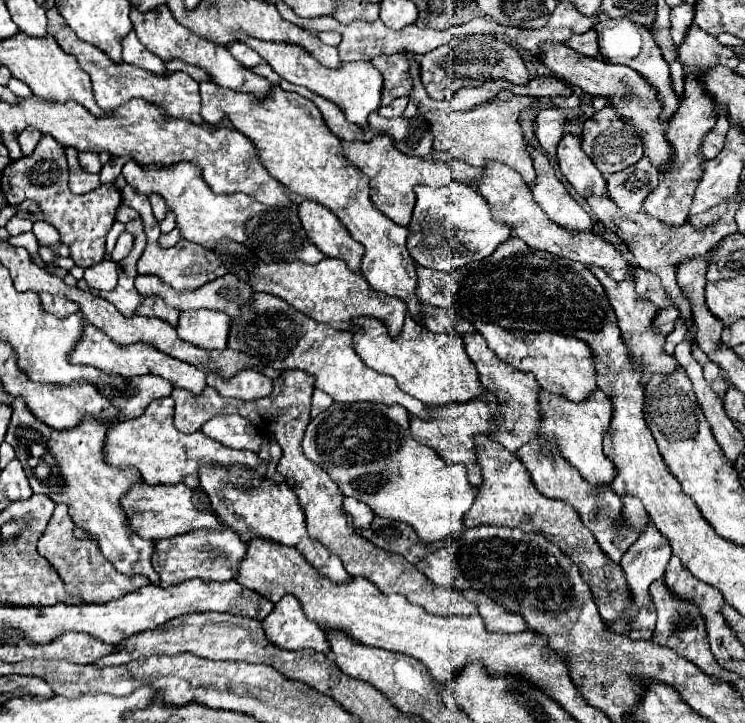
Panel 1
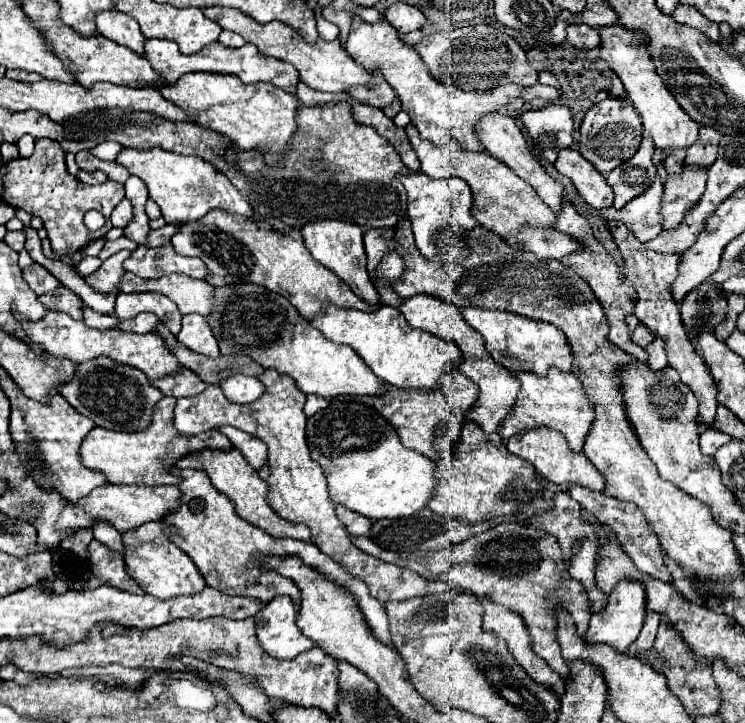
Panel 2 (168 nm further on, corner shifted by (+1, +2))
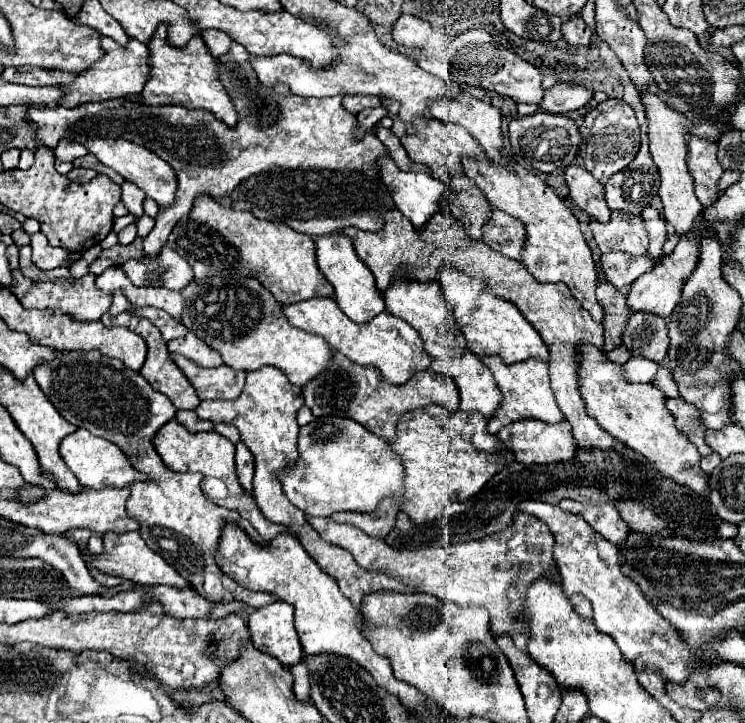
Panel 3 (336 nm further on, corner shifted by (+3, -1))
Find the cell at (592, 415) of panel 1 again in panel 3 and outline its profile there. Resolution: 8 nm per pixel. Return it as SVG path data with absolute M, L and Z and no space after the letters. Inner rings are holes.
M498 355L490 357L480 357L480 361L492 371L498 389L502 391L502 403L494 411L492 419L488 419L488 433L498 433L504 425L510 425L512 421L518 419L540 419L544 423L558 423L564 421L564 415L560 413L554 393L550 389L550 379L548 379L548 363L542 359L528 359L520 363L504 363Z

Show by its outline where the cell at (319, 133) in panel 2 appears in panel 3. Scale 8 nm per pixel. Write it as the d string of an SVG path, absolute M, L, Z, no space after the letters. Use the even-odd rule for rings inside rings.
M232 43L228 53L220 55L218 61L218 75L220 81L230 95L236 111L238 111L238 125L234 129L228 129L212 117L212 113L196 109L188 111L178 105L164 105L164 107L148 107L144 103L132 103L130 99L110 99L100 103L84 103L74 109L30 109L30 121L38 127L36 139L44 143L46 147L56 147L60 137L68 141L86 141L92 137L104 137L104 139L128 139L132 143L138 143L150 151L154 151L158 157L162 157L168 165L172 165L178 189L176 199L168 207L160 207L156 215L154 229L142 239L144 243L144 257L158 257L162 245L166 243L170 231L178 223L182 215L186 215L192 209L192 203L196 195L208 193L212 195L220 205L240 209L240 211L252 211L260 219L268 221L280 221L294 231L322 237L346 227L358 227L362 231L378 231L382 229L382 213L388 209L394 209L392 197L388 189L384 189L376 159L380 155L388 155L388 151L380 145L378 137L368 133L364 139L356 141L356 117L348 113L342 107L342 95L326 97L326 99L304 99L298 95L292 95L288 85L276 83L272 87L264 87L254 69L250 67L248 51Z

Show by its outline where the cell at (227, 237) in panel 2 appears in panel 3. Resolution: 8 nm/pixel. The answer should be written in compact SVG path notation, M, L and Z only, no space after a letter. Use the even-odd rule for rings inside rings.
M198 195L194 203L190 213L172 229L166 245L190 263L196 281L204 281L206 275L228 277L232 273L256 277L282 305L334 295L332 285L316 265L316 245L312 237L296 233L284 223L256 219L248 211L222 207L210 195Z

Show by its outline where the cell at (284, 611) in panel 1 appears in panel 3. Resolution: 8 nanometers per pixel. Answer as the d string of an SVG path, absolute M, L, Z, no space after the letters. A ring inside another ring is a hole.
M274 601L256 609L248 619L250 639L262 653L270 653L282 665L292 667L302 661L302 645L294 629L294 607Z

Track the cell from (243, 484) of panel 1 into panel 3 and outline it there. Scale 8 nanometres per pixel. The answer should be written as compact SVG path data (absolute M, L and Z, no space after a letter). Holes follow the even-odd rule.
M172 419L172 421L164 423L164 427L160 427L160 431L152 437L152 445L154 445L156 453L162 457L164 465L168 469L172 469L172 471L192 471L192 473L200 471L204 475L204 479L200 483L202 485L202 493L212 503L240 513L240 517L250 521L250 525L258 531L258 535L264 541L272 541L278 533L288 531L286 527L270 523L268 519L264 519L262 511L256 507L254 497L244 493L244 489L242 489L242 485L238 483L238 477L236 477L234 445L226 437L218 435L216 431L210 431L210 433L190 433L176 419Z

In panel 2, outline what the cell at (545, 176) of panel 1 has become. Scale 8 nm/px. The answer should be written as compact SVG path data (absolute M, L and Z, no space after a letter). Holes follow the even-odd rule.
M488 114L486 118L482 118L482 122L478 124L478 136L484 144L486 150L490 150L490 154L498 160L502 160L508 168L512 168L522 180L526 180L542 198L544 204L548 204L556 214L562 210L562 204L568 200L568 194L564 190L564 186L560 182L556 182L546 168L540 164L540 158L528 148L526 138L522 134L522 130L516 126L514 118L510 116L502 116L502 114Z

